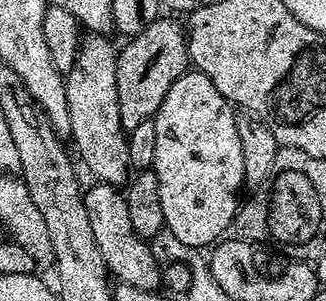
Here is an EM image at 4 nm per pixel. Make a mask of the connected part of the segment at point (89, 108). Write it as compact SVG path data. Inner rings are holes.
M87 33L82 36L79 40L79 52L77 53L77 61L73 61L73 69L69 69L65 72L65 101L67 102L67 108L69 109L69 125L71 126L71 138L70 142L75 143L73 146L74 154L77 156L78 162L84 163L87 166L87 171L92 176L92 180L100 183L110 183L111 186L122 188L124 184L128 182L129 172L132 170L131 162L129 161L129 145L127 144L127 132L124 131L121 125L121 105L117 101L117 61L115 56L117 54L117 47L114 47L110 43L110 38L107 35L96 35L94 33Z

